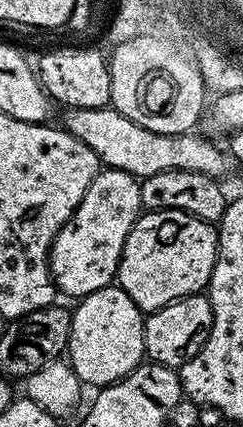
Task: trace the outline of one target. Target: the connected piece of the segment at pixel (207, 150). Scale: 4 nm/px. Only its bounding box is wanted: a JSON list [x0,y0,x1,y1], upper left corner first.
[63,106,226,178]

